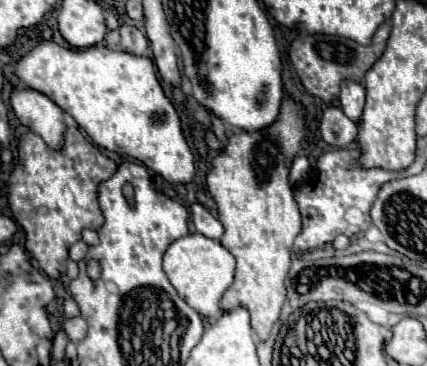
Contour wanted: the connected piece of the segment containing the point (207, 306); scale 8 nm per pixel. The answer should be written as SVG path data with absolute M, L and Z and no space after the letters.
M186 235L174 241L164 253L164 273L174 285L176 293L202 317L218 317L220 315L220 299L224 291L234 281L234 257L220 245L220 241L208 239L204 235Z

